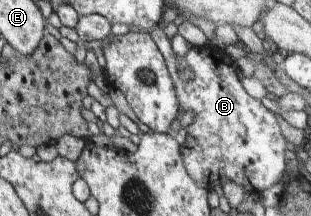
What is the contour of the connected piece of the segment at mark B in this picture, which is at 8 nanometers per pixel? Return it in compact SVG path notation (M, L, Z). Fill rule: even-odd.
M158 27L150 34L165 58L180 108L185 112L194 112L194 122L188 126L186 142L180 148L188 174L209 191L232 180L246 190L245 197L252 200L259 198L264 190L282 180L287 170L288 146L278 118L264 107L261 100L252 98L244 90L240 70L224 51L212 45L192 48L184 56L192 75L184 81L178 69L176 52L172 50L164 30Z

